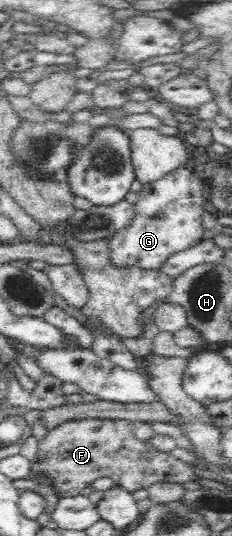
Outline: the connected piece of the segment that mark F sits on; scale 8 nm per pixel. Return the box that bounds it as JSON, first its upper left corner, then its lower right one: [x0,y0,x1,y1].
[25,420,199,513]

